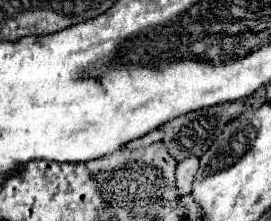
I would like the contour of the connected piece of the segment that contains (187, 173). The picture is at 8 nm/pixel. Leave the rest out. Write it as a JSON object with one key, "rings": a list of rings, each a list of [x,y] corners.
{"rings":[[[187,158],[187,160],[183,160],[183,162],[177,164],[175,184],[177,184],[179,196],[189,194],[189,190],[191,190],[191,178],[195,176],[197,168],[199,168],[199,158]]]}

